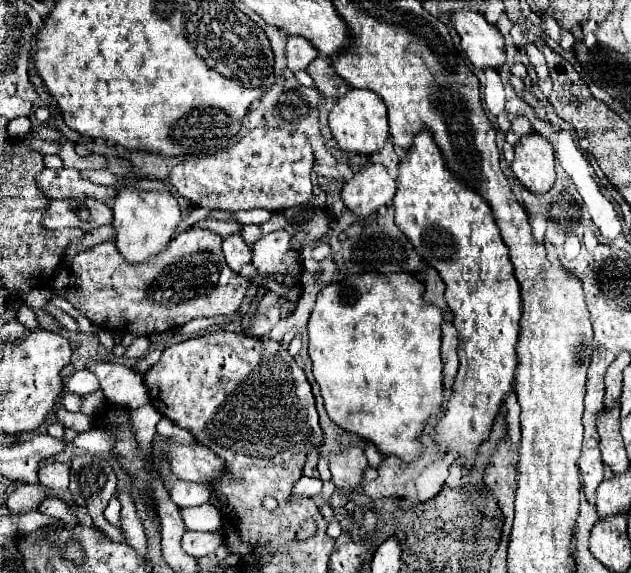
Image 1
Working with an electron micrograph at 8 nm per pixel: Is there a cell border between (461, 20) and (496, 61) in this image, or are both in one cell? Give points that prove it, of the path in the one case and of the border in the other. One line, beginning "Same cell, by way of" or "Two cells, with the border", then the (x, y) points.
Same cell, by way of (496, 58)

